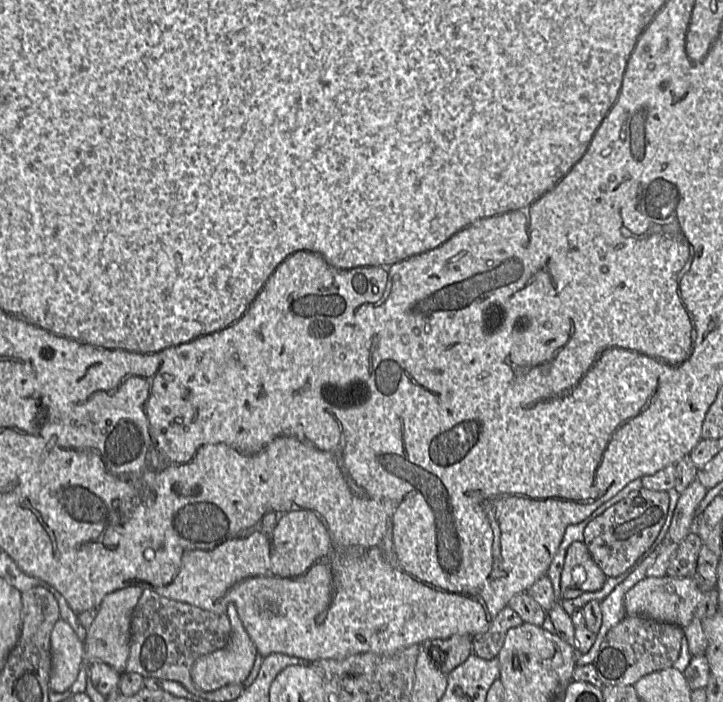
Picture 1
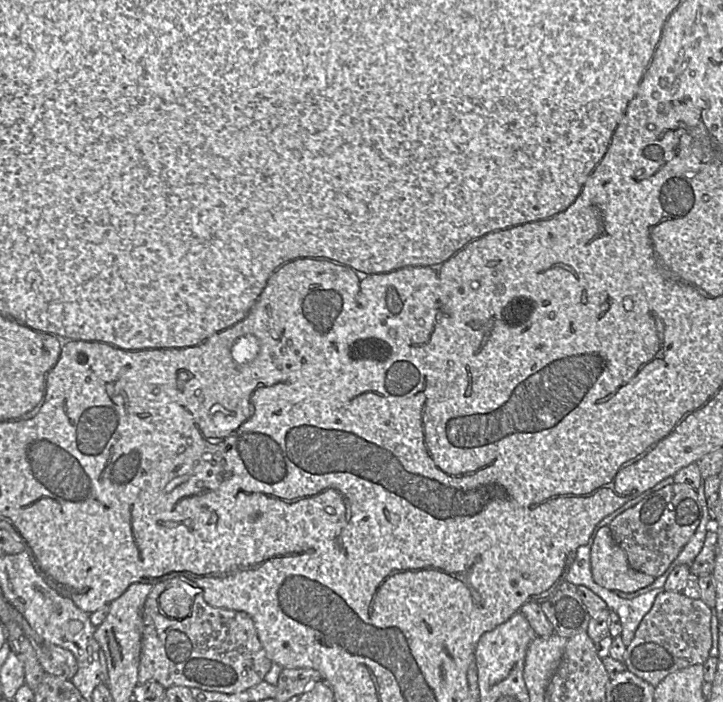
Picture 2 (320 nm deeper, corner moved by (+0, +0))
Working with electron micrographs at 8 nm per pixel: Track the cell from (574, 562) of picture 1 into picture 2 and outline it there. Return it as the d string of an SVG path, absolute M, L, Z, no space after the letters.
M608 526L599 528L593 538L590 565L593 580L612 591L635 592L655 580L631 568L625 551L615 542Z

